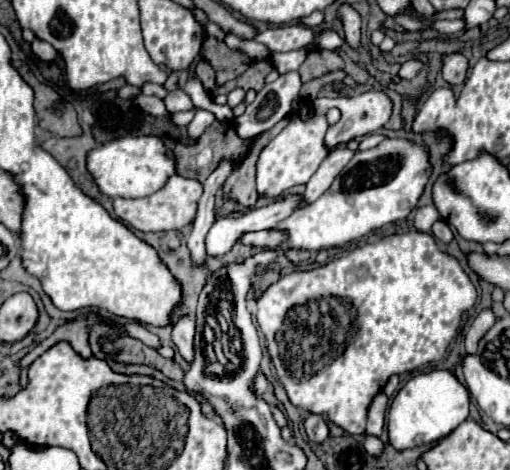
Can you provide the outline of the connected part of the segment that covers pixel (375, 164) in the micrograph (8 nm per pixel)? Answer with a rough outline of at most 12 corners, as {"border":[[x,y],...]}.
{"border":[[391,138],[355,156],[277,228],[287,248],[345,246],[407,218],[431,174]]}

